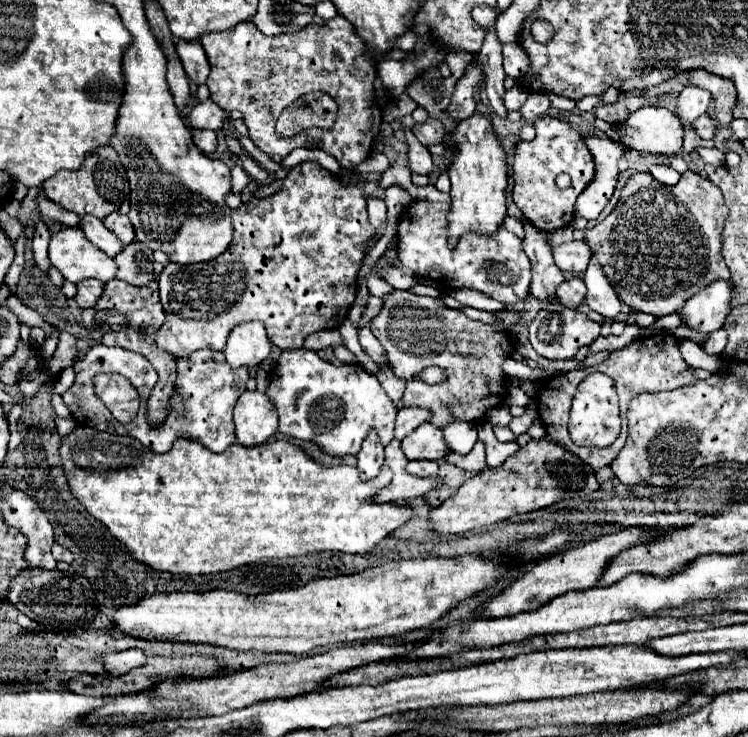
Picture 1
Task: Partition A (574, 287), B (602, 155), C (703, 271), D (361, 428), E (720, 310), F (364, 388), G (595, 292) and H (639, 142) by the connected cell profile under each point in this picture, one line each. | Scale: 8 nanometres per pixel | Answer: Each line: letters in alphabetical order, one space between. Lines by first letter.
A
B
C
D F
E
G
H

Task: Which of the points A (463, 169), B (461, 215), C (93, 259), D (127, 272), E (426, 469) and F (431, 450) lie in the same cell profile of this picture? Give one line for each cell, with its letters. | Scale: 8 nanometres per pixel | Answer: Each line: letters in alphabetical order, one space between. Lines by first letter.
A B
C
D
E
F

